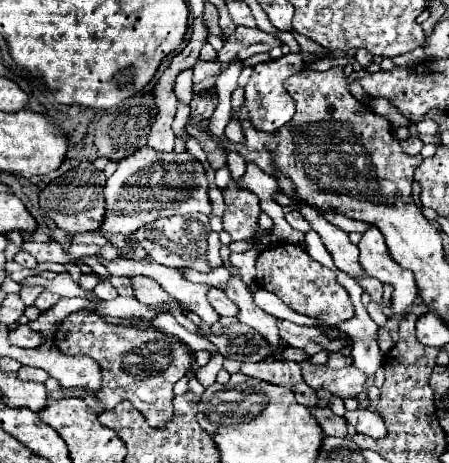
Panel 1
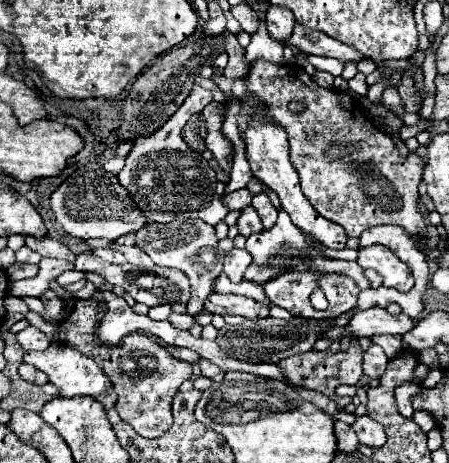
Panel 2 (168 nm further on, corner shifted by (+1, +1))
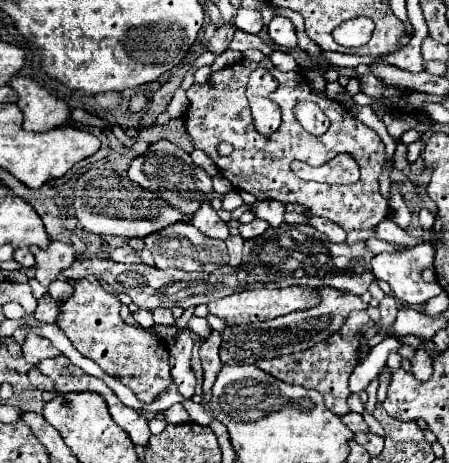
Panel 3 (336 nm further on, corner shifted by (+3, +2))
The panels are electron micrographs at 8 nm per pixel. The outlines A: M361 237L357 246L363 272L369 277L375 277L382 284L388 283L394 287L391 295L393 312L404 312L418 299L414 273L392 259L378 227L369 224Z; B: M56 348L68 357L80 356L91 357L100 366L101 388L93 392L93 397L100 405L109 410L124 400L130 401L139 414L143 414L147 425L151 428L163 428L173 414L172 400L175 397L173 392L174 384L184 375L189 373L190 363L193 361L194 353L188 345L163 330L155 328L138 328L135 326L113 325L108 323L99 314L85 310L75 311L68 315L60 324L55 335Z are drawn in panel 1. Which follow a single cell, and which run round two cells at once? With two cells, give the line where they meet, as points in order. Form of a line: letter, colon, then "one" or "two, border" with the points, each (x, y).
A: one
B: one

